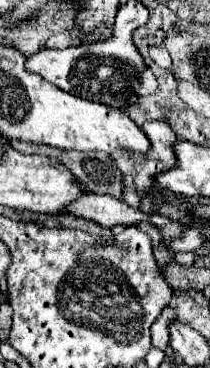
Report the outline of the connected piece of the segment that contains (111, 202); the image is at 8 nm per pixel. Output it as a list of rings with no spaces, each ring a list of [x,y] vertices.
[[[83,194],[75,202],[63,208],[63,214],[75,214],[79,218],[91,220],[103,228],[113,226],[133,226],[139,222],[151,222],[151,214],[127,206],[123,200],[103,194]]]

